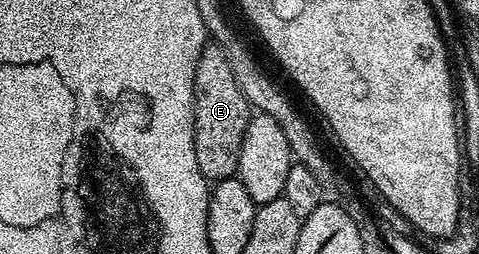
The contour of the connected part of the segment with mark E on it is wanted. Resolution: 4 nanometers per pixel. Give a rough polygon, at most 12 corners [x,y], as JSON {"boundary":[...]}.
{"boundary":[[220,45],[196,68],[194,155],[236,177],[250,106]]}

